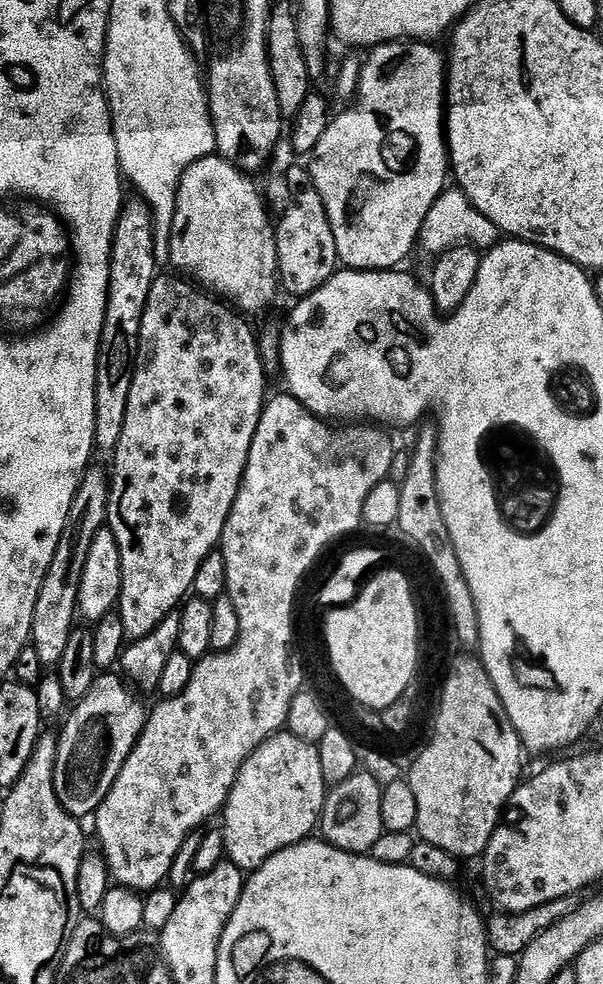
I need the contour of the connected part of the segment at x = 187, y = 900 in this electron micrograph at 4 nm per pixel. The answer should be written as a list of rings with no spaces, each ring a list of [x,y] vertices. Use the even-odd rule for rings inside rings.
[[[225,858],[194,880],[185,890],[184,897],[182,894],[177,899],[176,909],[158,936],[159,943],[168,944],[168,952],[172,952],[172,964],[176,964],[176,968],[188,968],[188,960],[192,960],[196,952],[208,952],[210,959],[217,959],[220,935],[225,935],[228,920],[240,905],[246,873],[234,861]]]

